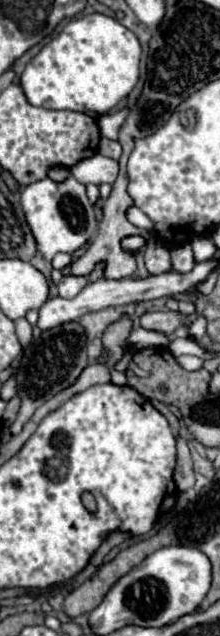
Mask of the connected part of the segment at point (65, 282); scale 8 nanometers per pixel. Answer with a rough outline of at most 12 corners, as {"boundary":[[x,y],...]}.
{"boundary":[[65,275],[59,281],[59,295],[75,297],[87,277]]}

